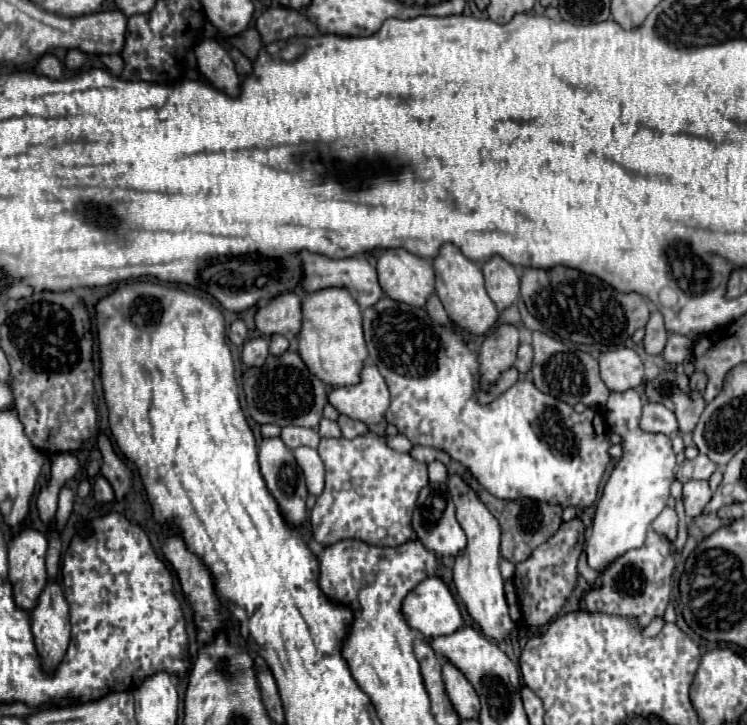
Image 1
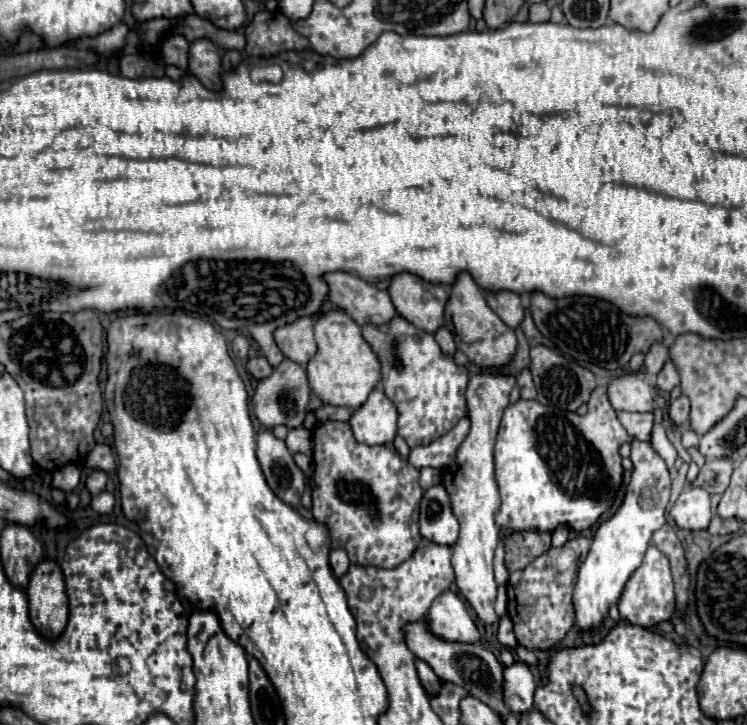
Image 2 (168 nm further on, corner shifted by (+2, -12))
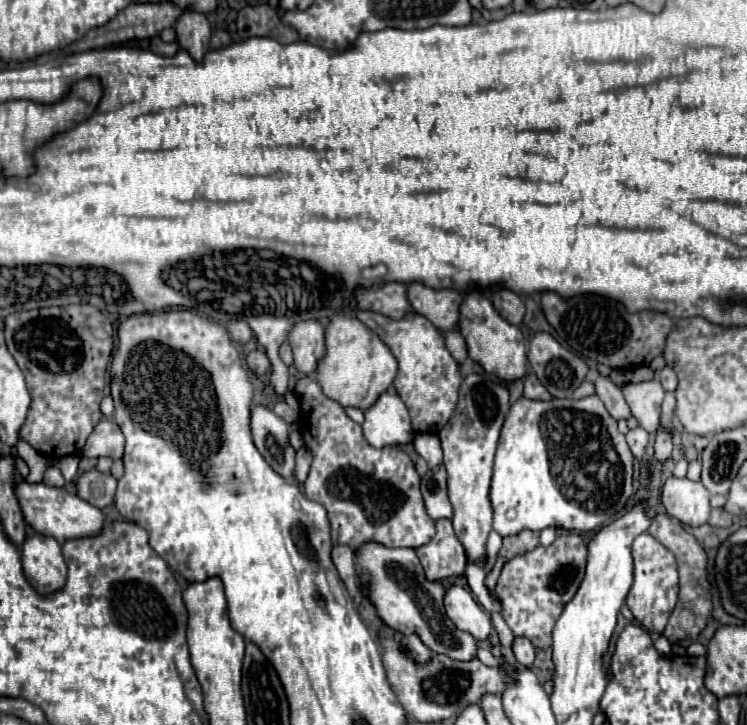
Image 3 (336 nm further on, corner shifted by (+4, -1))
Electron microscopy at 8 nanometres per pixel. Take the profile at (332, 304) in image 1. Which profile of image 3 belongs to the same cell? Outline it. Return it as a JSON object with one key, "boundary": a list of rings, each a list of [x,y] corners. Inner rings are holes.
{"boundary":[[[335,315],[325,327],[327,353],[317,367],[317,381],[327,397],[339,401],[343,407],[355,407],[367,411],[381,393],[393,387],[397,375],[397,361],[383,341],[373,335],[359,319]],[[375,337],[375,341],[373,341]]]}

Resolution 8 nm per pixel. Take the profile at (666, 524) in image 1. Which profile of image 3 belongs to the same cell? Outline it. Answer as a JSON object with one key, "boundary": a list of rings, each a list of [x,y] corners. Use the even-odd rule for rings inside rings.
{"boundary":[[[655,515],[649,527],[649,533],[659,539],[677,559],[677,569],[679,569],[679,601],[669,617],[669,623],[663,631],[663,635],[669,639],[671,645],[683,641],[683,639],[695,639],[703,627],[707,625],[711,611],[713,611],[713,597],[711,597],[711,581],[705,579],[709,577],[709,557],[701,543],[683,529],[683,525],[669,515]]]}

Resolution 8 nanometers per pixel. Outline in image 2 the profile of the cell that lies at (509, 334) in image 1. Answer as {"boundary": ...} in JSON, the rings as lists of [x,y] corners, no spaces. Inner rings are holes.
{"boundary":[[[479,372],[469,378],[465,396],[467,396],[467,410],[471,418],[471,430],[455,456],[455,464],[441,470],[443,486],[451,498],[453,514],[461,526],[457,544],[451,548],[455,584],[463,594],[463,598],[471,604],[483,626],[493,626],[499,622],[499,616],[495,612],[497,582],[493,578],[493,552],[499,544],[499,530],[495,528],[499,490],[493,474],[493,444],[501,422],[501,412],[509,404],[509,394],[513,386],[515,386],[515,376]]]}

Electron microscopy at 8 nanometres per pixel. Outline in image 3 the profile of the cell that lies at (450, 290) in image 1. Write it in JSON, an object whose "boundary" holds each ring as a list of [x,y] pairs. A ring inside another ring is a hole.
{"boundary":[[[473,291],[465,297],[465,301],[461,305],[459,329],[465,335],[465,341],[469,347],[469,357],[473,361],[477,361],[487,373],[493,373],[503,381],[515,381],[515,379],[523,379],[527,375],[527,355],[525,355],[523,333],[519,331],[519,327],[515,327],[515,325],[507,323],[503,317],[499,317],[495,307],[483,293]]]}

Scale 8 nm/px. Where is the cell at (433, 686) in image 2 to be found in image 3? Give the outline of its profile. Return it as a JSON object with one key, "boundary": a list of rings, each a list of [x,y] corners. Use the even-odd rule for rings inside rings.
{"boundary":[[[409,635],[407,637],[407,653],[411,659],[423,663],[423,661],[429,661],[433,651],[419,639],[419,635]]]}

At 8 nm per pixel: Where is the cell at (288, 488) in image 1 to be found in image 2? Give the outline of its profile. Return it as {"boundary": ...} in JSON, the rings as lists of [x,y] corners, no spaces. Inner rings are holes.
{"boundary":[[[265,430],[257,436],[257,460],[275,496],[297,508],[301,504],[301,494],[307,488],[307,480],[295,466],[285,442],[277,440],[271,430]]]}

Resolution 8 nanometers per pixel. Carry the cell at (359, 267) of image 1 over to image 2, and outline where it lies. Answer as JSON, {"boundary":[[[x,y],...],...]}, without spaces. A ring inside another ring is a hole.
{"boundary":[[[327,272],[323,280],[329,286],[327,300],[353,316],[359,326],[367,322],[385,324],[393,318],[395,308],[387,290],[379,290],[375,284],[347,272]]]}

